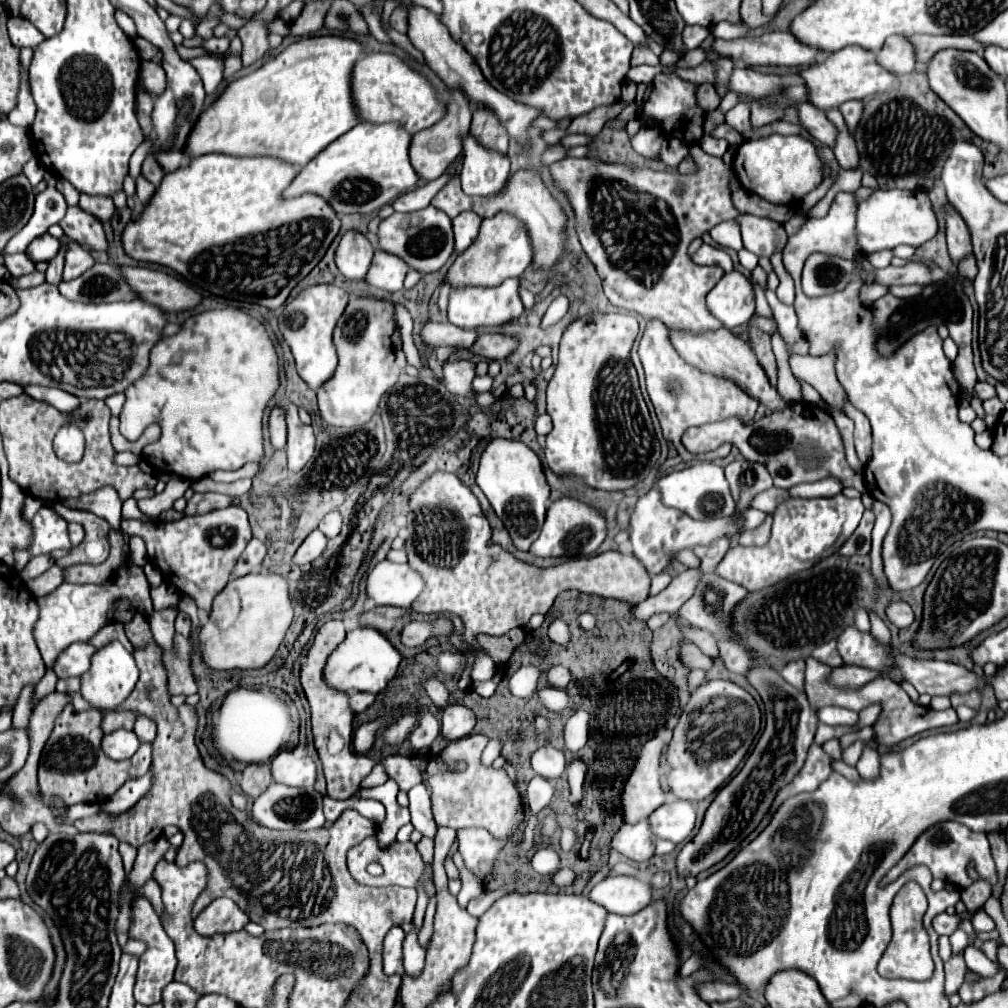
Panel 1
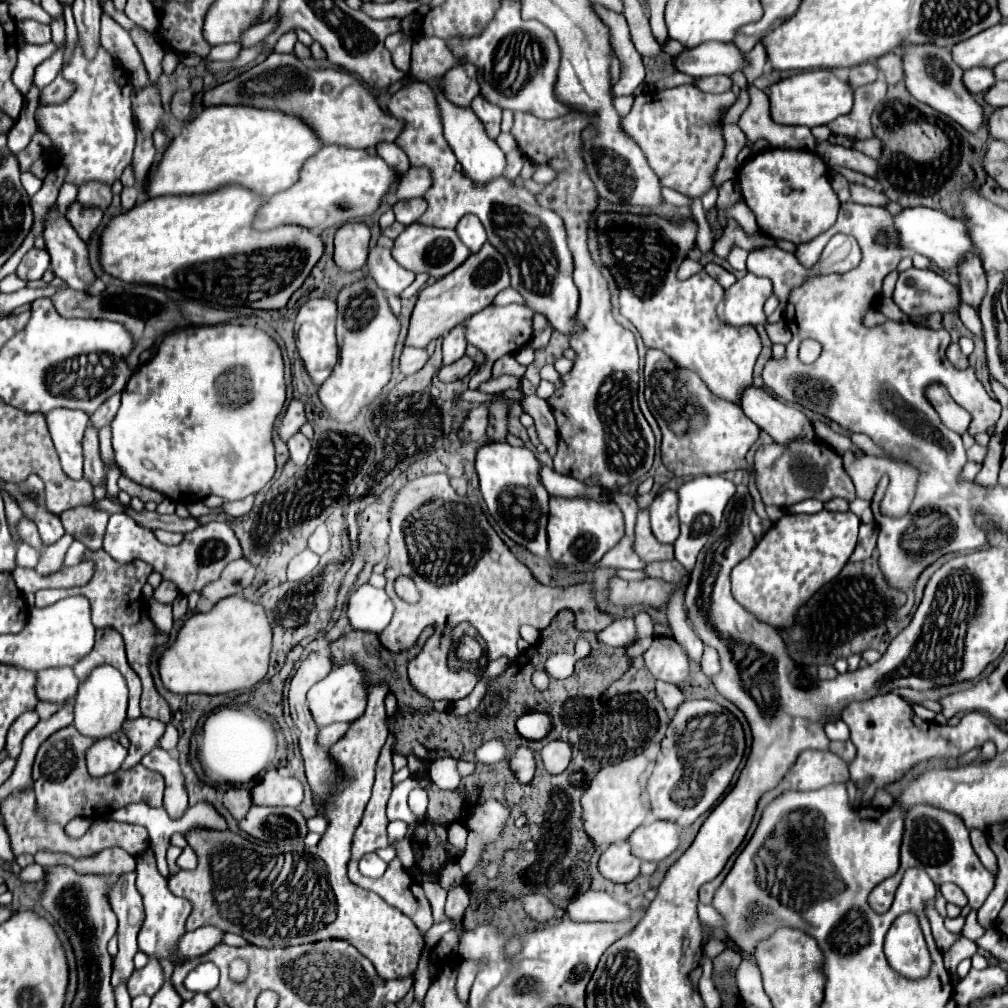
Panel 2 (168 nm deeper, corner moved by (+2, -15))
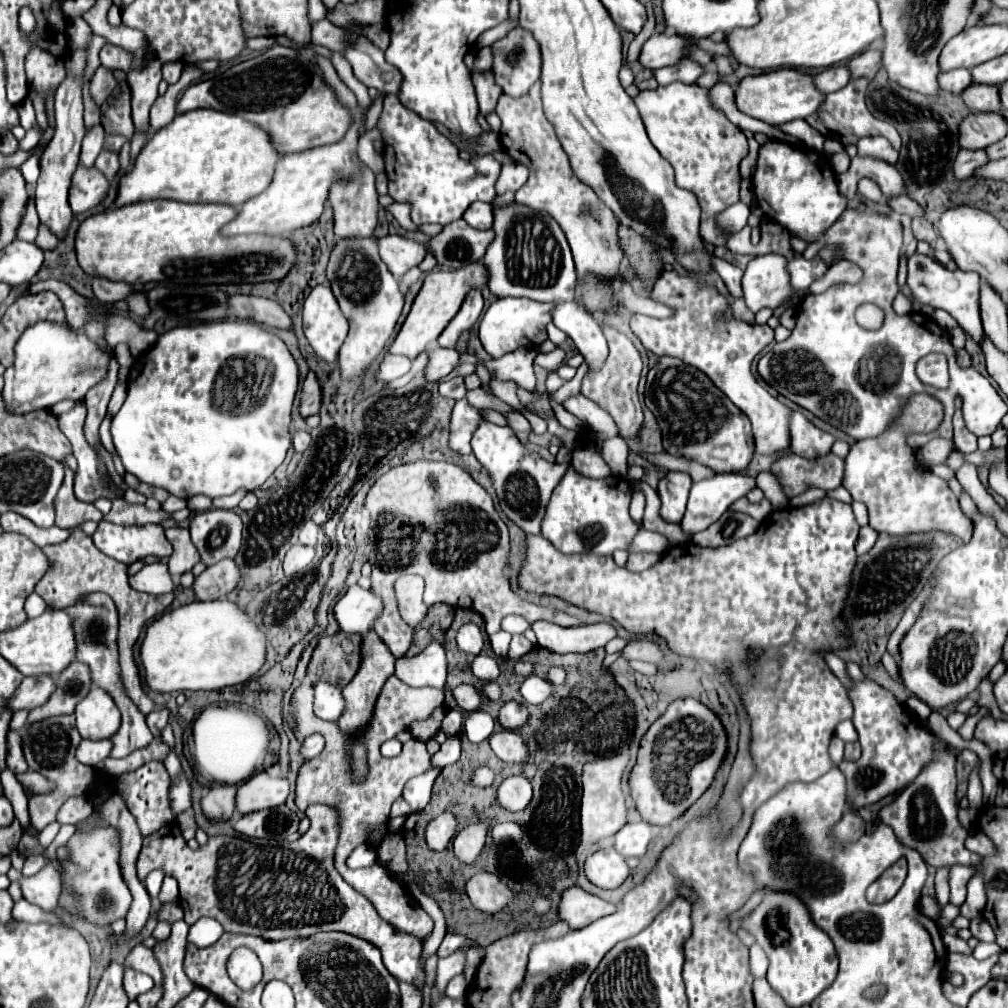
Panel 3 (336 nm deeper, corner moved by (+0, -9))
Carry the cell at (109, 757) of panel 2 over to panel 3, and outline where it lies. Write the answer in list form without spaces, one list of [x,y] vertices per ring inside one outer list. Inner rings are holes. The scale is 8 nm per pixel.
[[[82,740],[78,750],[76,750],[76,758],[86,766],[96,766],[110,756],[110,750],[112,750],[110,740],[96,740],[96,742],[94,740]]]

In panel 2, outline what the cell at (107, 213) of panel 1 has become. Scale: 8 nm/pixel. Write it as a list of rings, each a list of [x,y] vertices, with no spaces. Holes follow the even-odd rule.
[[[94,180],[86,182],[86,184],[80,186],[78,200],[86,206],[100,206],[102,210],[106,210],[108,204],[112,202],[112,186],[100,184],[100,182],[96,184]]]

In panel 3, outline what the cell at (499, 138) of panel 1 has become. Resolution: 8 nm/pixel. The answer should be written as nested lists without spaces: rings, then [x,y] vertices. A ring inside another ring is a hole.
[[[492,72],[474,74],[472,82],[474,82],[476,96],[478,96],[478,104],[480,104],[480,114],[482,114],[482,116],[488,116],[490,112],[494,112],[494,106],[498,104],[498,98],[500,98],[502,90],[500,90],[500,86],[494,82]]]

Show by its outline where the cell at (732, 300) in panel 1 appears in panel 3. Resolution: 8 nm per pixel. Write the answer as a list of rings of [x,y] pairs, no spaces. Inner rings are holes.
[[[764,254],[764,256],[756,256],[748,262],[748,268],[742,276],[742,290],[744,290],[744,302],[746,306],[756,314],[760,308],[776,308],[780,306],[786,298],[792,298],[794,302],[798,302],[798,298],[802,300],[808,292],[796,292],[792,294],[790,290],[790,278],[786,272],[786,258],[780,254]]]

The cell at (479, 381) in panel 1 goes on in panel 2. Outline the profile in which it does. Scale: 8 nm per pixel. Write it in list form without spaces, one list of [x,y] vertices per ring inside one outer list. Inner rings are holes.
[[[500,376],[500,378],[490,378],[482,382],[482,392],[504,392],[504,390],[518,390],[520,388],[520,378],[516,376]]]

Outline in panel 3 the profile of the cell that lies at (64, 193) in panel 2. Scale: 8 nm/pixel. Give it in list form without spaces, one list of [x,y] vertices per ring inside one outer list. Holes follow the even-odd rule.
[[[96,126],[90,132],[86,132],[86,136],[82,140],[80,164],[86,166],[86,168],[92,168],[94,166],[94,160],[102,152],[102,144],[104,144],[104,128],[102,126]]]

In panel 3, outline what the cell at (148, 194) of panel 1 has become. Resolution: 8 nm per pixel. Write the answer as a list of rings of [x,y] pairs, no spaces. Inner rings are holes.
[[[190,110],[176,116],[148,140],[132,172],[120,180],[116,206],[168,198],[182,202],[220,202],[238,208],[270,186],[278,158],[270,132],[262,130],[262,126],[220,110]]]

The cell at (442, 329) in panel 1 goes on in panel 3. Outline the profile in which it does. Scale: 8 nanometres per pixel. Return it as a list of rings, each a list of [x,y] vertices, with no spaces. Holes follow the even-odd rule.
[[[386,354],[376,376],[378,376],[378,380],[390,382],[390,380],[396,380],[396,378],[404,376],[410,370],[410,366],[412,366],[410,358],[398,356],[398,354]]]

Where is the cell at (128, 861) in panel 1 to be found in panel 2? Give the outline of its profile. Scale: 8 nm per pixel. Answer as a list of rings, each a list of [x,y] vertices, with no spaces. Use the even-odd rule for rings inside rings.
[[[135,871],[120,874],[118,882],[107,895],[110,908],[118,916],[118,954],[114,958],[116,970],[112,974],[114,986],[120,980],[128,980],[130,974],[134,972],[132,958],[138,952],[136,936],[144,922],[144,906],[134,880],[136,880]]]

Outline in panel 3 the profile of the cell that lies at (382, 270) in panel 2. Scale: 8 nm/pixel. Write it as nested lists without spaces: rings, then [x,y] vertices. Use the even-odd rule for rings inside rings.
[[[388,234],[388,236],[380,238],[378,248],[380,248],[382,262],[388,266],[388,270],[392,272],[394,278],[404,276],[410,268],[418,266],[422,262],[422,258],[426,256],[424,244],[406,240],[398,234],[394,234],[394,236]]]

